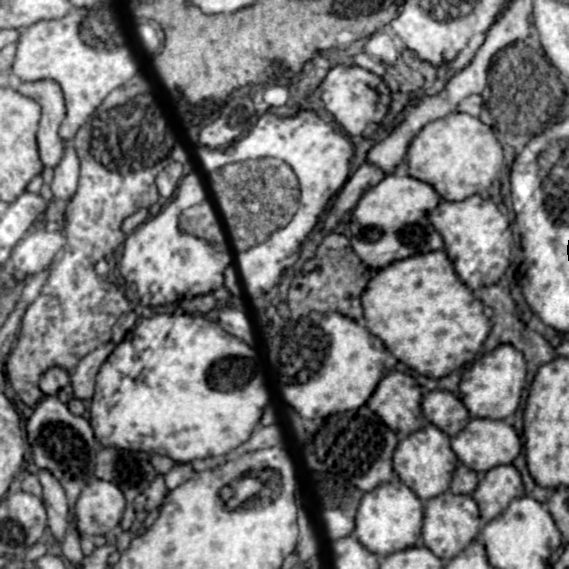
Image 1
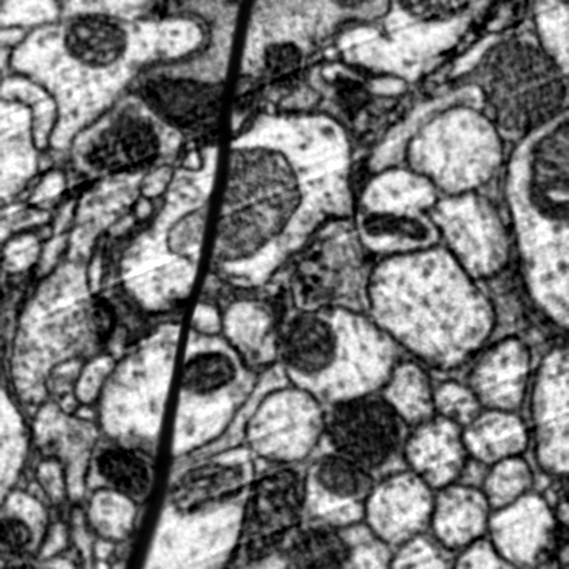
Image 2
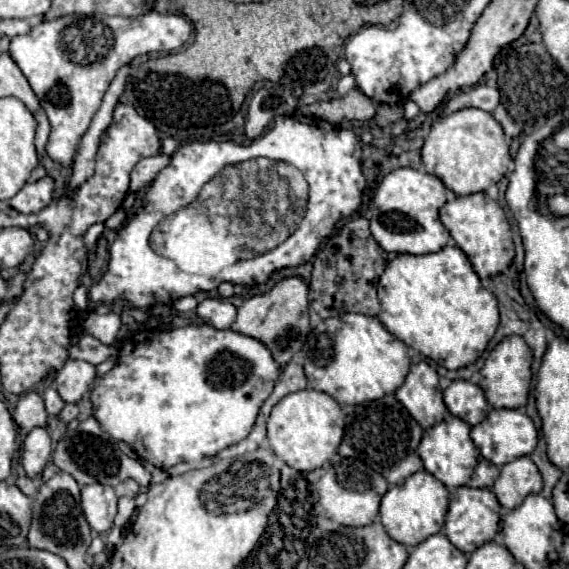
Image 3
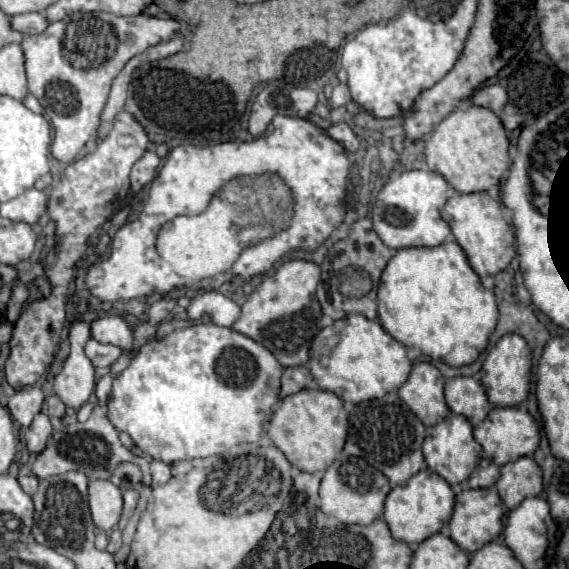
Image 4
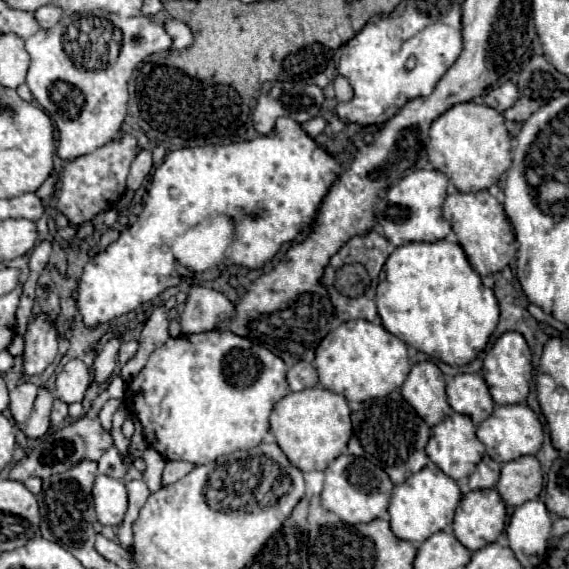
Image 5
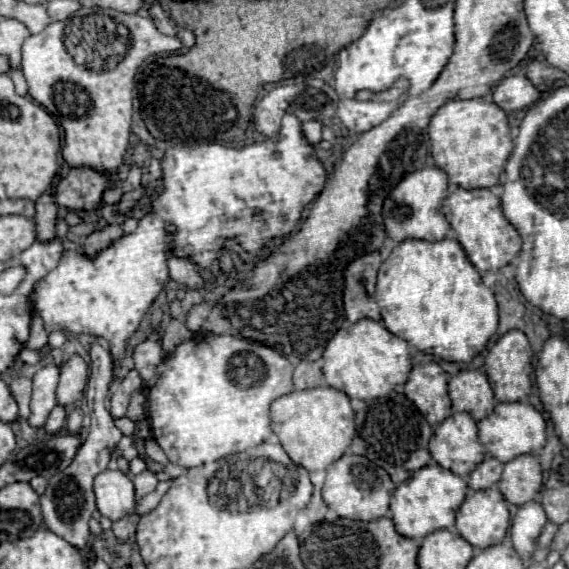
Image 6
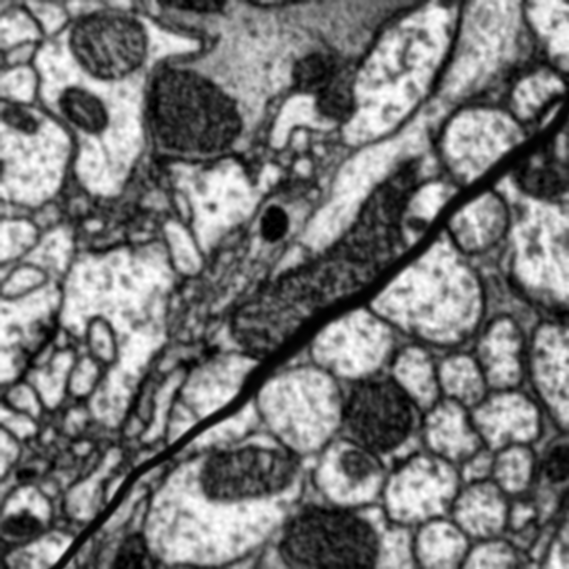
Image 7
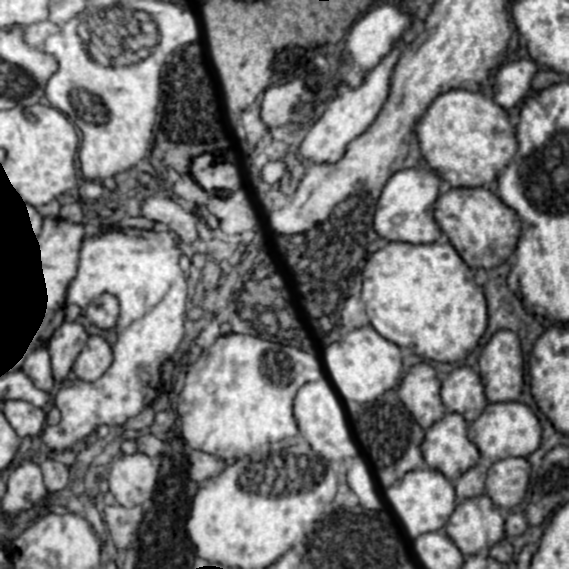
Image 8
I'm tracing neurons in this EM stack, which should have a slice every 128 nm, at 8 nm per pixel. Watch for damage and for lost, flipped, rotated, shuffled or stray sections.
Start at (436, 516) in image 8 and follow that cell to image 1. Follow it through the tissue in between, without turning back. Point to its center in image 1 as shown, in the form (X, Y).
(390, 517)

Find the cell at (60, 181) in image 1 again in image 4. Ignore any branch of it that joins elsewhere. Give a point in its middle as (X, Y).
(29, 207)

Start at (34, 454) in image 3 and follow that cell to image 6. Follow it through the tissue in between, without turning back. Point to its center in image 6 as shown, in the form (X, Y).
(45, 383)

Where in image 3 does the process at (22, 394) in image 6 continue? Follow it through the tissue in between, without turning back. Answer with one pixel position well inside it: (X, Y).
(30, 413)

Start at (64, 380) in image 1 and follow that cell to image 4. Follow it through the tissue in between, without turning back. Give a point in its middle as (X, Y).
(100, 355)

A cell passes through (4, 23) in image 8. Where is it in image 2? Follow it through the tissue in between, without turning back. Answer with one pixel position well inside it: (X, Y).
(15, 87)

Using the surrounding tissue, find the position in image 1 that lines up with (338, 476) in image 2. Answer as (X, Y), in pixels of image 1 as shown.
(326, 487)

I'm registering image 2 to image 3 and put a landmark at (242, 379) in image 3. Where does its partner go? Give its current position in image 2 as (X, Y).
(230, 376)

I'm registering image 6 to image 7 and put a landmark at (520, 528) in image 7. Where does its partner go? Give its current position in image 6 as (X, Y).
(527, 535)

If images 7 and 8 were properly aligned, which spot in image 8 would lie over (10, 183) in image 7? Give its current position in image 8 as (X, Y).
(13, 175)

